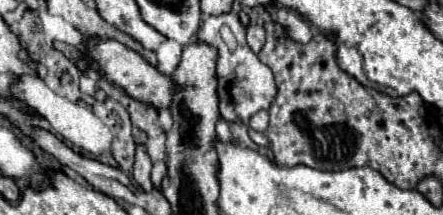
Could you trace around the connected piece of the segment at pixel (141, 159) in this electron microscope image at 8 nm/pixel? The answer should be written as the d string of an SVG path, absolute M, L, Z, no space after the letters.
M144 145L136 147L136 163L134 163L134 179L136 183L144 189L144 191L152 191L152 181L150 181L150 169L152 169L152 161L148 157L148 151Z

